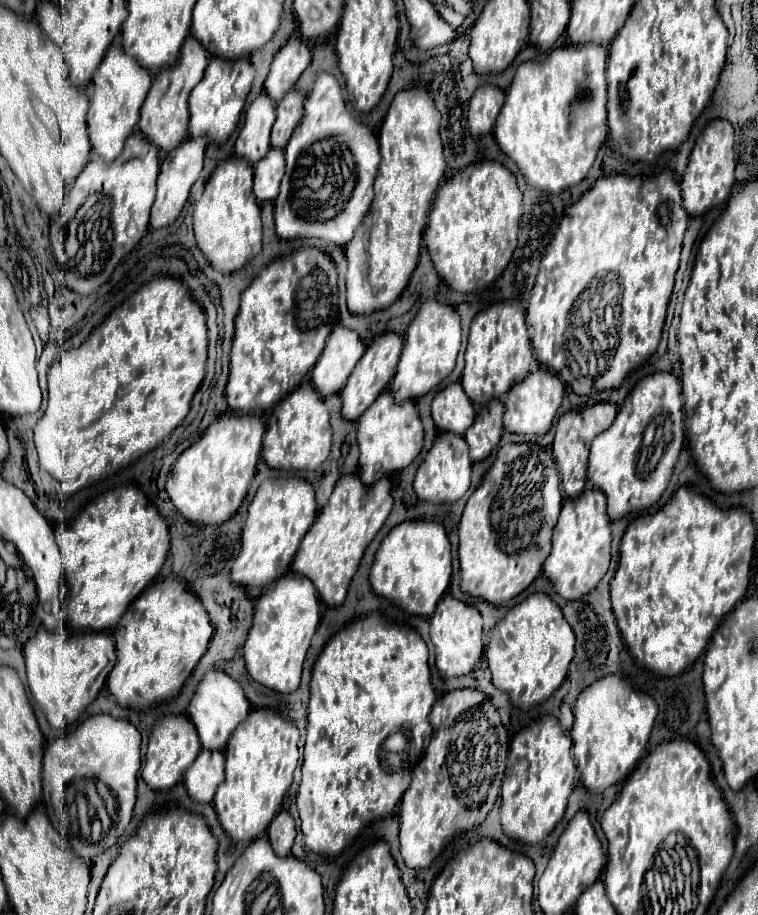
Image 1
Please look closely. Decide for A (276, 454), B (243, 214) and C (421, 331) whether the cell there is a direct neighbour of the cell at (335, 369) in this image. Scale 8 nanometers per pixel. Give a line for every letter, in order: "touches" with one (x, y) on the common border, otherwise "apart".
A: touches (315, 388)
B: apart
C: apart

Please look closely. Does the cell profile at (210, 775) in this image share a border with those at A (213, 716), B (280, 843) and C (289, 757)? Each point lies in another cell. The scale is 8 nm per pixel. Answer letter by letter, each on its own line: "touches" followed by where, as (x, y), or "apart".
A: touches (212, 749)
B: apart
C: touches (222, 777)

